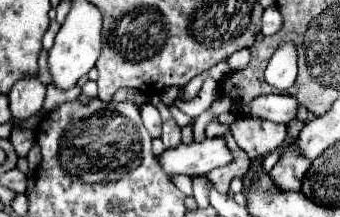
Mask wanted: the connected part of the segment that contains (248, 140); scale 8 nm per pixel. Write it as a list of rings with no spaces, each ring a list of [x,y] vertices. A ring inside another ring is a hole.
[[[255,116],[237,118],[229,128],[237,146],[245,150],[251,160],[277,150],[287,138],[287,126],[259,120]]]

